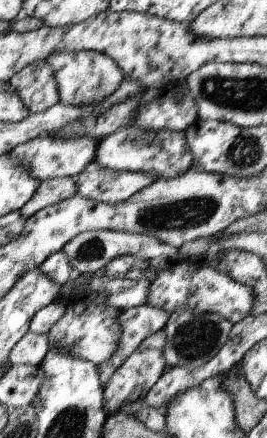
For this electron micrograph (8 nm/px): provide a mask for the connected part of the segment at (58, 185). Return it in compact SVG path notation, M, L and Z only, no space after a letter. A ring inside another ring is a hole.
M63 177L41 181L31 200L20 210L21 214L25 219L28 219L46 206L54 205L62 200L71 198L77 193L76 182L76 177Z

